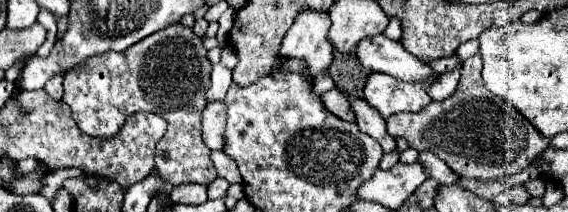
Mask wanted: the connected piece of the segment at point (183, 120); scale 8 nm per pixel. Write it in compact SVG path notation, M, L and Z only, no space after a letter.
M173 24L141 42L133 44L125 54L99 54L97 58L89 58L81 70L73 70L73 74L65 74L63 80L63 100L71 106L73 120L81 128L81 132L97 138L113 136L125 118L133 112L145 110L161 116L167 122L167 132L157 144L155 152L155 168L157 172L169 180L171 184L209 184L217 178L217 170L211 162L211 150L205 146L201 136L201 112L207 106L207 90L211 86L211 62L207 60L207 48L203 46L203 38L197 36L189 26Z

